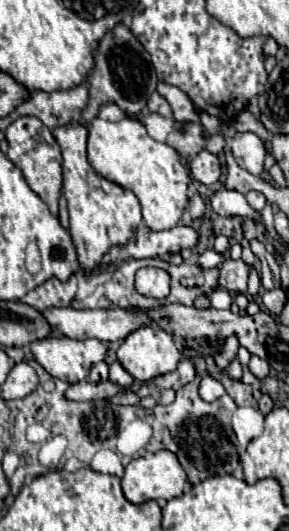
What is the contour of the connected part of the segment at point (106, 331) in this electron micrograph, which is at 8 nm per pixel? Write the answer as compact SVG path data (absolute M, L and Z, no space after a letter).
M46 308L44 312L46 322L54 328L54 334L68 336L68 338L98 338L102 342L118 342L124 340L132 330L140 326L148 326L150 320L142 312L132 312L126 308L116 308L116 310L76 310L76 308Z

